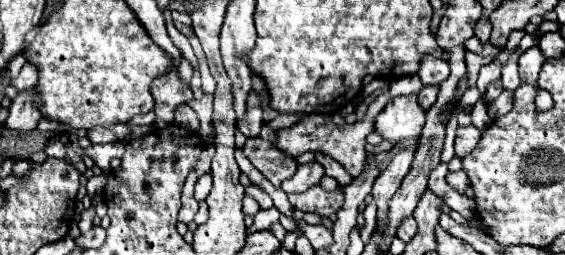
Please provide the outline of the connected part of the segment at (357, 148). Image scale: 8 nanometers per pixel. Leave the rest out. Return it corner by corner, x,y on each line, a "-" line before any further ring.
407,75
407,77
401,77
397,81
391,83
389,91
387,93
381,93
371,105
369,105
369,111
365,115
363,121
357,121
357,123
347,123
339,113
333,113
333,115
323,115
323,113
313,113
313,115
307,115
303,117
301,121
297,121
295,125
291,127
285,127
281,131
277,131
277,147
293,157
299,157
301,153
305,151
313,151
313,153
325,153
329,157
333,157
335,161
339,161
345,171
351,175
351,177
357,177
361,171
363,171
363,165
365,165
365,159
367,159
367,151
365,151
365,137
373,131
373,121
375,117
379,115
379,111
383,111
383,107
387,105
387,101
391,97
397,97
397,95
405,95
405,93
415,93
423,87
421,79
417,79
417,75

